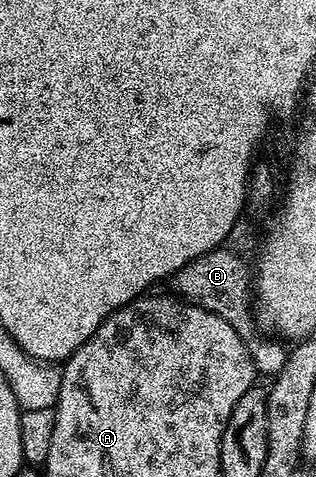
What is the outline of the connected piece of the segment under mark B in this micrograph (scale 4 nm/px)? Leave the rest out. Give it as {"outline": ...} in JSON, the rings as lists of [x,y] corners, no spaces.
{"outline":[[[221,246],[215,248],[213,252],[202,254],[198,258],[194,258],[182,270],[175,272],[170,278],[171,291],[175,293],[179,299],[188,301],[189,304],[196,304],[200,308],[210,310],[214,314],[218,314],[222,318],[226,318],[226,322],[230,322],[230,326],[234,326],[234,330],[239,336],[245,340],[248,345],[248,353],[252,356],[252,361],[256,367],[257,373],[261,377],[276,377],[283,368],[288,358],[289,349],[283,348],[280,344],[275,344],[272,340],[263,340],[262,337],[256,336],[258,331],[257,321],[254,319],[254,284],[250,279],[250,268],[244,265],[244,260],[236,252],[227,252],[227,247]]]}

